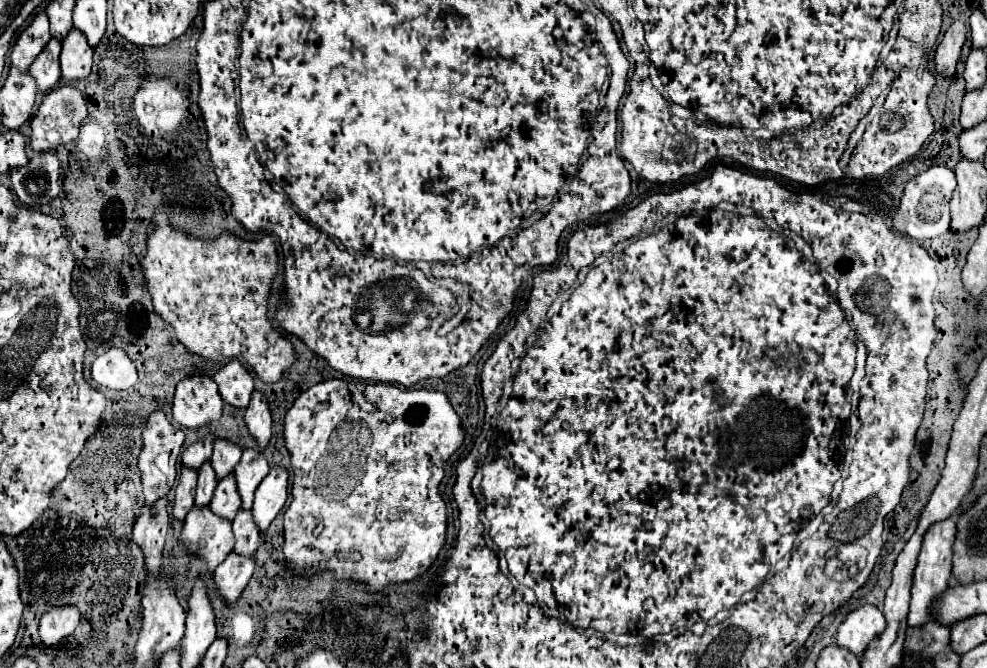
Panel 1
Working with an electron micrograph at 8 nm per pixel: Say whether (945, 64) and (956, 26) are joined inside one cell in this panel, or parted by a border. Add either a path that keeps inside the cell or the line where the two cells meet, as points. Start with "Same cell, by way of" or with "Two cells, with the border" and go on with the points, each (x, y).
Same cell, by way of (949, 45)

